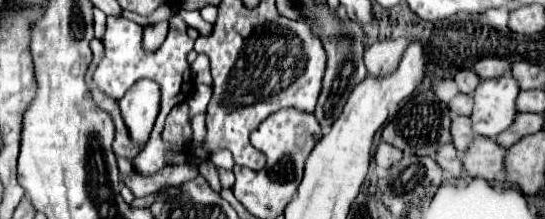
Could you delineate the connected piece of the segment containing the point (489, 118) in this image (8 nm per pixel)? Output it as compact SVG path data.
M510 75L502 79L484 79L474 89L474 109L470 115L472 131L494 139L510 127L516 111L516 97L520 89Z

